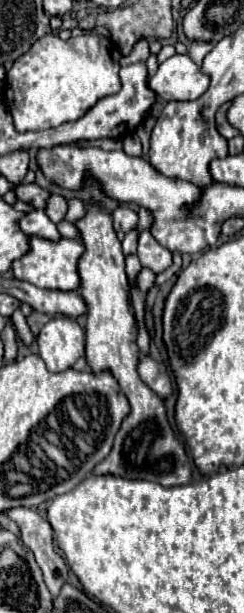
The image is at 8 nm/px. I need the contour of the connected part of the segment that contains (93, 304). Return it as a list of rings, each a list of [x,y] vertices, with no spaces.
[[[90,201],[82,219],[76,221],[80,239],[86,247],[78,261],[80,273],[80,295],[88,305],[86,321],[86,361],[90,373],[110,371],[118,381],[122,393],[130,401],[130,413],[122,421],[110,455],[94,467],[92,475],[116,475],[124,479],[146,479],[160,483],[162,487],[186,485],[190,481],[190,461],[186,457],[184,445],[176,439],[162,405],[162,399],[142,383],[136,373],[140,349],[136,342],[137,325],[134,309],[130,307],[128,279],[124,271],[124,253],[116,231],[112,227],[112,217],[100,207],[98,201]]]

